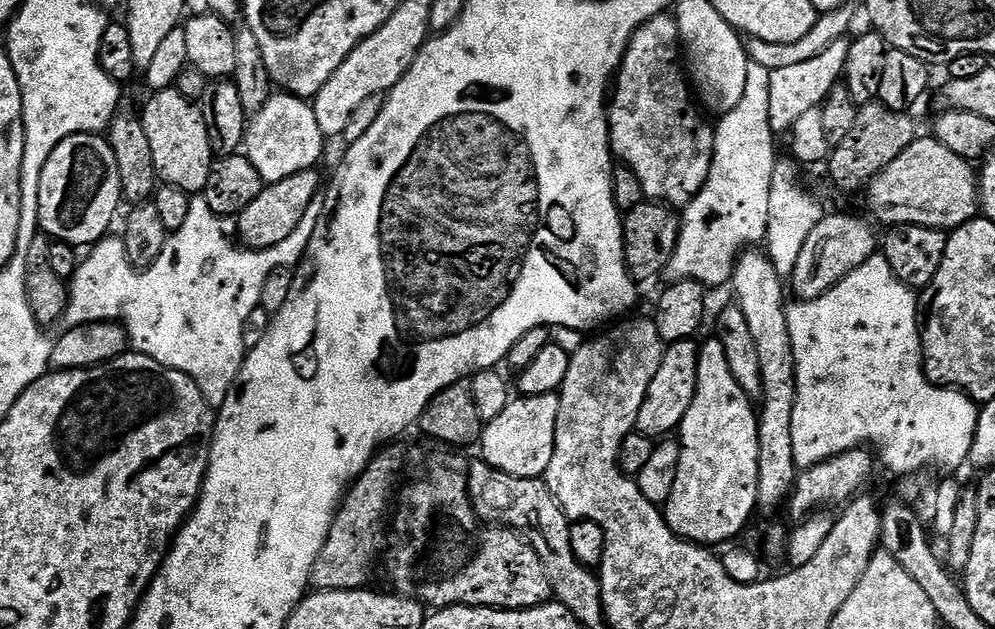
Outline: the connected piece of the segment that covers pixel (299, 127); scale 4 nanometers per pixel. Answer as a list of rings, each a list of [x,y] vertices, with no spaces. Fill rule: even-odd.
[[[291,94],[269,95],[261,108],[255,109],[256,116],[247,121],[244,133],[243,151],[248,160],[258,170],[265,185],[282,182],[295,172],[306,172],[313,169],[324,152],[326,138],[314,118],[314,110],[307,99]]]

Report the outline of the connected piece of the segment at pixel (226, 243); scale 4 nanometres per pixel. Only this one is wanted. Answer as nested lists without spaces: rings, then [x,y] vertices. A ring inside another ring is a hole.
[[[203,198],[193,199],[188,206],[188,217],[178,231],[165,239],[164,248],[155,262],[139,270],[128,260],[124,241],[119,235],[112,234],[101,240],[87,253],[89,256],[81,264],[79,261],[75,265],[70,276],[70,295],[66,300],[67,323],[75,326],[124,320],[127,343],[135,351],[154,358],[154,362],[162,366],[186,374],[196,381],[201,393],[214,391],[223,382],[224,375],[231,370],[232,363],[234,368],[245,347],[236,328],[242,327],[244,319],[260,308],[260,289],[274,265],[272,260],[263,260],[260,257],[263,255],[249,255],[247,251],[241,250],[237,241],[228,237],[228,228],[224,224],[227,224],[225,217],[210,210]]]

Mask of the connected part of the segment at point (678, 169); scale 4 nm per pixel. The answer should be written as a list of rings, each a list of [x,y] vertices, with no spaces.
[[[675,15],[650,18],[633,32],[620,59],[607,109],[613,157],[636,175],[649,201],[686,206],[702,190],[712,165],[716,133],[699,111],[682,71],[680,28]]]

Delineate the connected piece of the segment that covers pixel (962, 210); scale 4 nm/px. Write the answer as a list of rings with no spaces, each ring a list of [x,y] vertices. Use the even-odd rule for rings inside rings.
[[[921,135],[890,166],[881,170],[872,181],[866,185],[868,192],[868,208],[884,223],[884,226],[895,226],[897,224],[917,224],[927,228],[943,228],[951,230],[961,228],[967,220],[977,219],[978,216],[978,176],[973,165],[946,150],[931,135]]]

